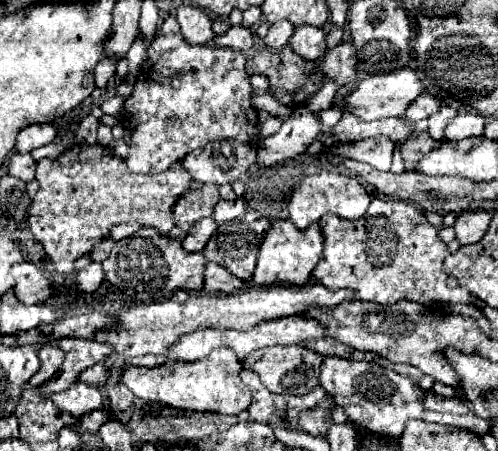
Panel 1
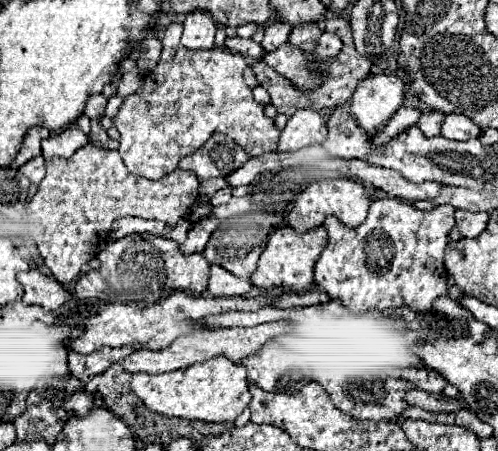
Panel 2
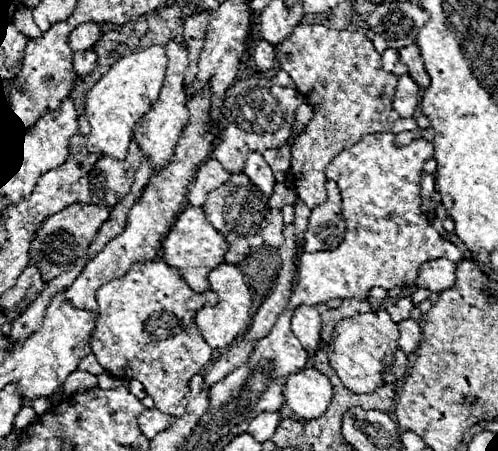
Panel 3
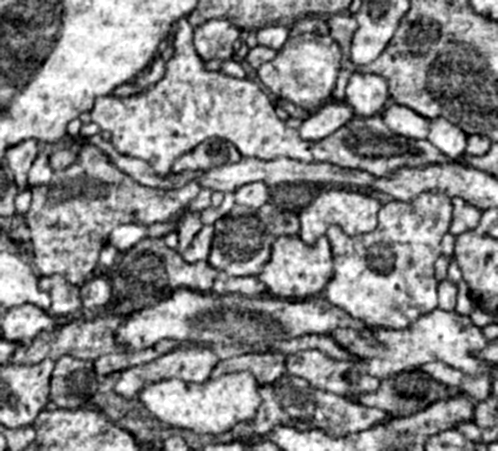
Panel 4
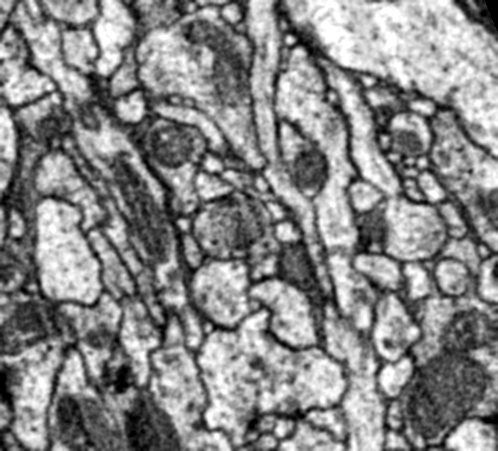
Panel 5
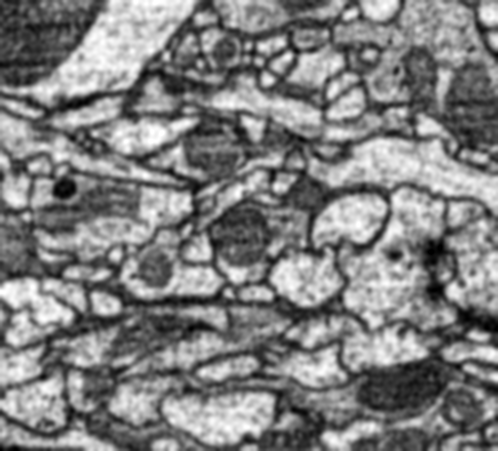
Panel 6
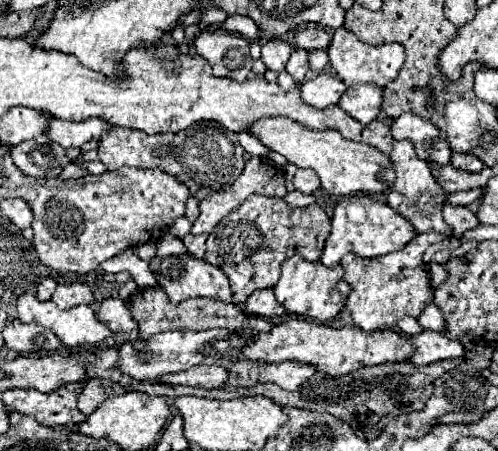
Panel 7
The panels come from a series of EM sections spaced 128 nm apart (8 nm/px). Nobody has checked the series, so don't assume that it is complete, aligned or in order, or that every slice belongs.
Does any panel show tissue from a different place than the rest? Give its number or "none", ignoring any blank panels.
none

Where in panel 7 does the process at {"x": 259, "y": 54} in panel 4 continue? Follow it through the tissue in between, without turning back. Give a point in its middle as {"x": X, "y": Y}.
{"x": 299, "y": 66}

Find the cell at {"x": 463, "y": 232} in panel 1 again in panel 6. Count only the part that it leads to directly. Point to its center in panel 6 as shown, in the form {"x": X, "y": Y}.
{"x": 459, "y": 212}

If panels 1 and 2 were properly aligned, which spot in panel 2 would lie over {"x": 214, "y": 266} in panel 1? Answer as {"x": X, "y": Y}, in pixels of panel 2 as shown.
{"x": 214, "y": 266}

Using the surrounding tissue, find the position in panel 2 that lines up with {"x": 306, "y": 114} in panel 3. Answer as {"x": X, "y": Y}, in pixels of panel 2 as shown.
{"x": 124, "y": 227}

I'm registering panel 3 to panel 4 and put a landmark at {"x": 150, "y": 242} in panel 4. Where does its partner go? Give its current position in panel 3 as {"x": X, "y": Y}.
{"x": 280, "y": 130}

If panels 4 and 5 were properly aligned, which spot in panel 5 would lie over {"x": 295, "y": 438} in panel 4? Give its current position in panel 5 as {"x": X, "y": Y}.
{"x": 64, "y": 339}

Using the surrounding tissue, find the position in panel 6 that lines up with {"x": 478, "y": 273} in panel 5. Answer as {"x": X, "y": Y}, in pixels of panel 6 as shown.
{"x": 370, "y": 25}

